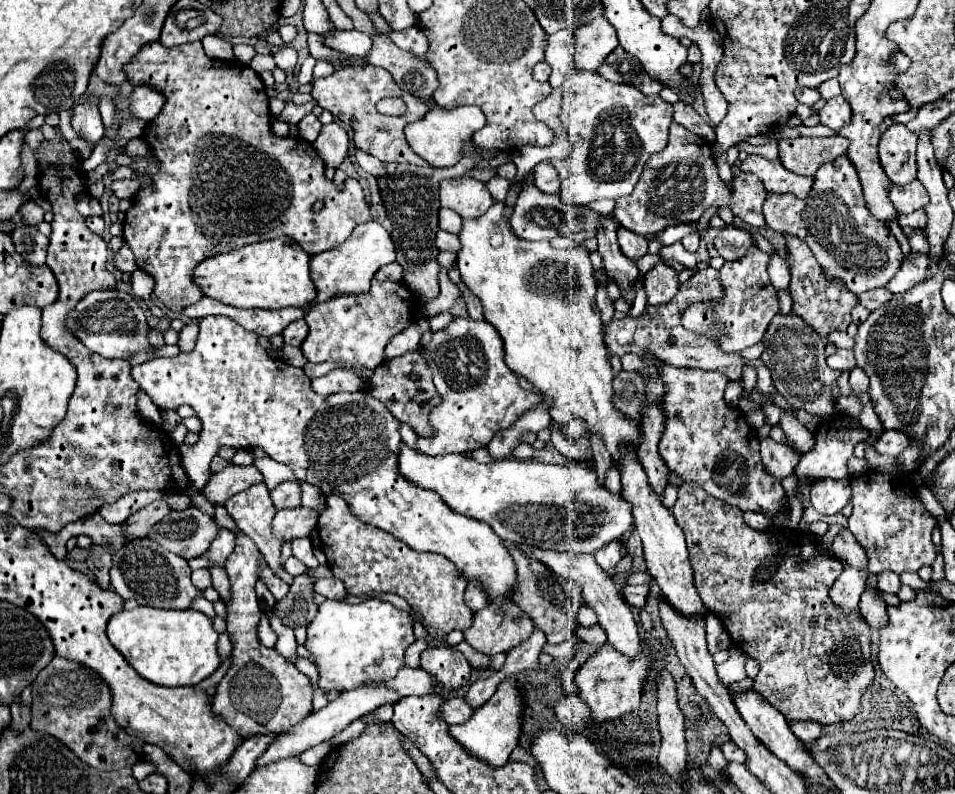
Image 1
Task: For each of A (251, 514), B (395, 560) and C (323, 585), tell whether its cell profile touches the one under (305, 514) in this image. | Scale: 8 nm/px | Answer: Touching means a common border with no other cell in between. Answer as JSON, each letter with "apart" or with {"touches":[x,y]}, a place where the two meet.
{"A":{"touches":[273,531]},"B":{"touches":[317,521]},"C":"apart"}

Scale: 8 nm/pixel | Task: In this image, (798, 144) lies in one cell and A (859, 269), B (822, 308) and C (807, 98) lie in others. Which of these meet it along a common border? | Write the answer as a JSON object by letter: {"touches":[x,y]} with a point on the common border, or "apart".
{"A":{"touches":[828,164]},"B":"apart","C":"apart"}

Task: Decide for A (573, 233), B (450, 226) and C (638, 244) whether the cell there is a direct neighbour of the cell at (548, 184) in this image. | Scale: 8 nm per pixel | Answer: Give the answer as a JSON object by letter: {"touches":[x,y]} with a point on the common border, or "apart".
{"A":{"touches":[544,192]},"B":"apart","C":"apart"}

